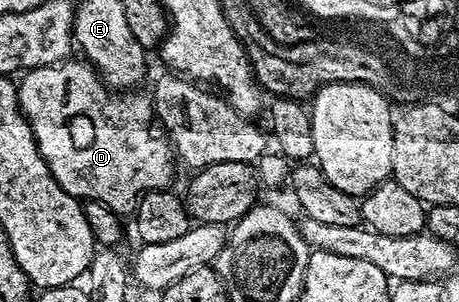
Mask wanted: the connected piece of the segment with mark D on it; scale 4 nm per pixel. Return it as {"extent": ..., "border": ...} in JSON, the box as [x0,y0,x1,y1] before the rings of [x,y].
{"extent":[17,62,177,216],"border":[[[71,62],[24,70],[23,80],[17,83],[19,108],[31,126],[41,157],[63,189],[80,201],[104,203],[116,215],[130,216],[143,192],[161,191],[172,186],[171,174],[177,168],[177,156],[170,142],[158,130],[151,131],[153,100],[150,94],[127,93],[124,99],[118,99],[115,96],[118,94],[109,90],[90,63]]]}

